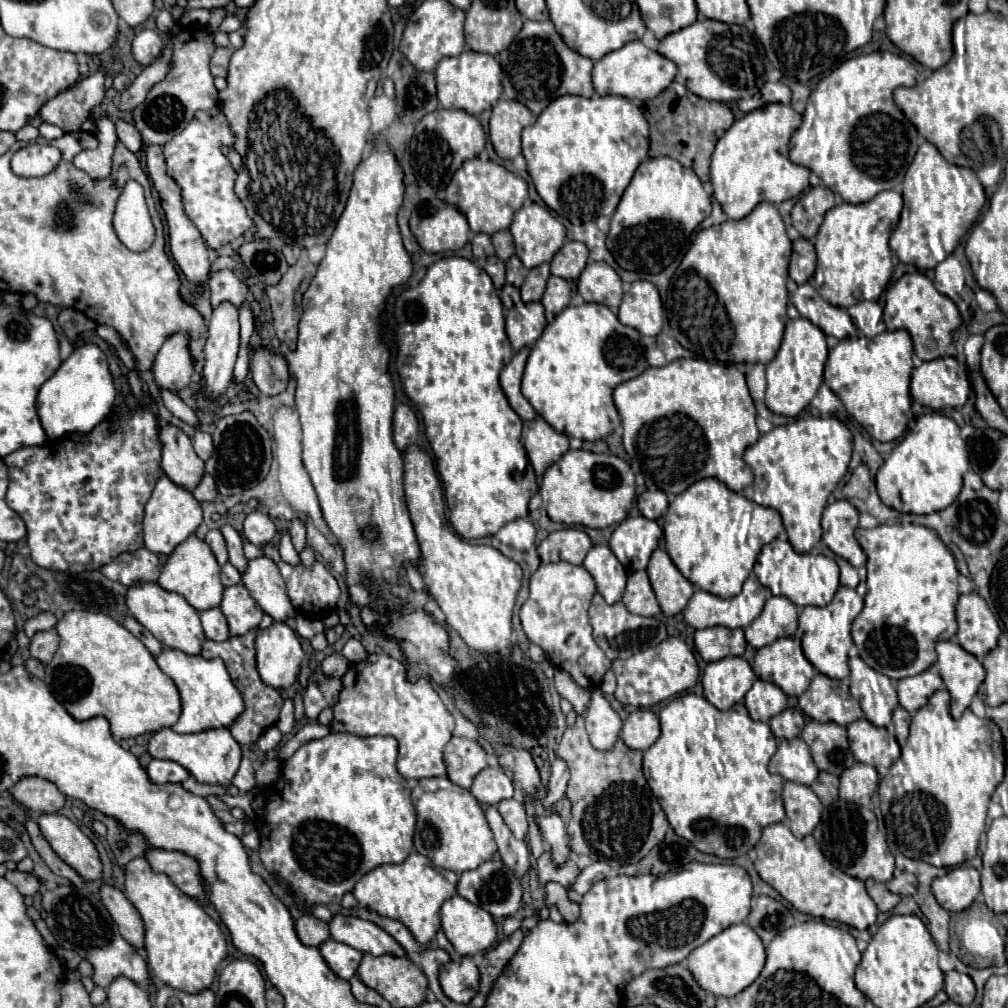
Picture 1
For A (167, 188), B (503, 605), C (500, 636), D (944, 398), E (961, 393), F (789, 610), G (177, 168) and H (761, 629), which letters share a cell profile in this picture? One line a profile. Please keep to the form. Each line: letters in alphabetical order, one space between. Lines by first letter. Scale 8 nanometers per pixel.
A
B C
D E
F H
G

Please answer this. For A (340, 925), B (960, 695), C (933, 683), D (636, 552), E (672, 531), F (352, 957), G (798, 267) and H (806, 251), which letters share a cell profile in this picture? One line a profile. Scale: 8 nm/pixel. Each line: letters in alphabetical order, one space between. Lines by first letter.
A
B
C
D
E
F
G H

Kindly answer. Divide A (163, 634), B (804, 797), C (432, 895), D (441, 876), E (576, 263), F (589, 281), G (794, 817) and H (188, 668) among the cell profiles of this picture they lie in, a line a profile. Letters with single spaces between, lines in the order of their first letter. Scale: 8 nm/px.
A
B G
C D
E
F
H

